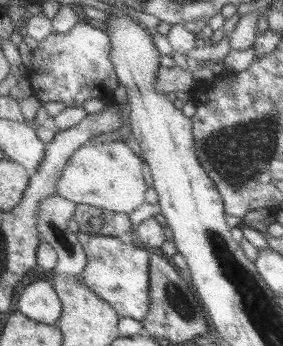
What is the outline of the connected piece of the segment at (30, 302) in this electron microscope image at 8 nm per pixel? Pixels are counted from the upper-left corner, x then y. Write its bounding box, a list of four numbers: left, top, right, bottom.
[18,279,64,325]

